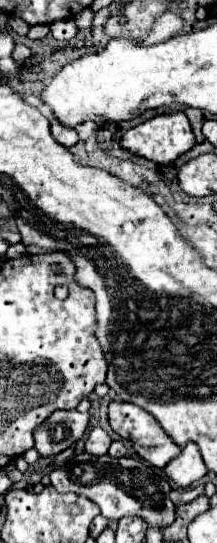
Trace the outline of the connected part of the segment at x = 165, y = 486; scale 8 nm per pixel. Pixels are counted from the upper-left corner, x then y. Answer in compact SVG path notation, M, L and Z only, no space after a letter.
M80 453L70 457L68 463L56 467L50 473L52 487L58 493L78 493L94 501L106 519L118 521L124 515L138 515L150 527L166 527L174 521L174 503L170 501L170 483L166 481L166 473L158 467L152 467L144 459L122 457L114 459L108 455L90 457L90 453Z

